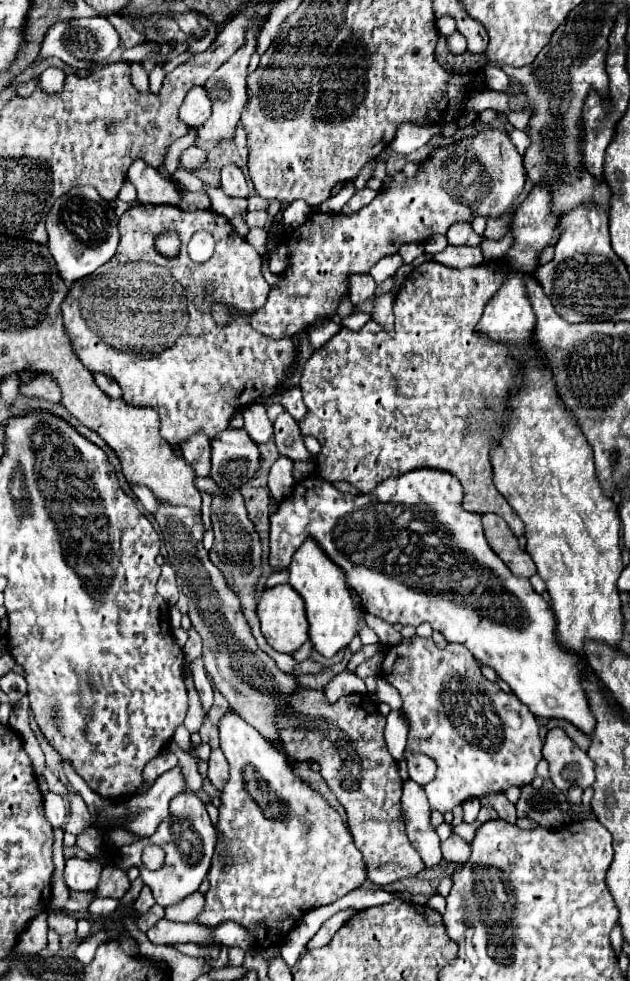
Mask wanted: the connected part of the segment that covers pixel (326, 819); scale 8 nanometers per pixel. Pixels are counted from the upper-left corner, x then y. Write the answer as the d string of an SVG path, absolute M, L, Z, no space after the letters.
M227 712L219 726L221 750L229 762L229 780L221 790L219 820L215 830L219 834L217 850L213 854L209 890L205 894L205 910L197 924L217 928L223 922L237 922L253 938L257 948L265 950L281 944L287 932L297 926L297 920L309 910L333 904L337 898L359 888L367 880L363 854L353 842L353 834L339 816L339 812L305 782L289 764L287 758L273 748L253 726L249 726L235 712Z

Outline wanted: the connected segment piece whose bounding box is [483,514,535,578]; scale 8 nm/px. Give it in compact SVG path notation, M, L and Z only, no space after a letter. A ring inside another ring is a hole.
M483 514L483 530L493 552L509 566L509 570L515 576L521 576L521 578L533 576L535 572L533 560L523 548L519 548L517 536L509 530L505 520L501 520L495 514Z

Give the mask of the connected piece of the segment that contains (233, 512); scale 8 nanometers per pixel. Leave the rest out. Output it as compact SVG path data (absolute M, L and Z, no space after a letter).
M211 492L211 498L213 498L213 504L211 504L211 526L213 526L213 532L215 532L215 544L213 544L213 550L209 552L209 558L211 558L213 564L217 564L223 570L223 574L227 578L227 584L239 596L239 600L243 604L243 612L247 616L247 620L249 620L251 632L253 632L259 648L265 654L269 654L283 672L293 672L297 668L297 662L289 654L281 654L281 652L273 650L267 644L267 640L263 638L261 630L259 630L259 618L257 618L257 612L255 612L255 606L257 606L255 582L261 576L261 542L259 542L259 536L257 536L251 520L247 518L243 496L241 496L241 492L225 492L225 498L221 498L221 496Z

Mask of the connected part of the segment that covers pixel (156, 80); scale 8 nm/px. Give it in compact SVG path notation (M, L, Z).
M167 60L157 62L155 68L149 72L149 82L151 82L151 90L153 90L153 92L159 92L159 88L161 88L161 82L163 82L163 78L165 78L165 70L163 70L165 64L167 64Z

